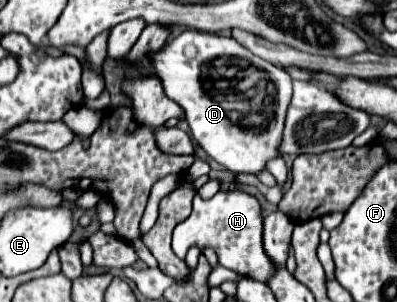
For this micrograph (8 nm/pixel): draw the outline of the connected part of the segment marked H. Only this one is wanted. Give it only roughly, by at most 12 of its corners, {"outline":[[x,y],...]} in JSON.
{"outline":[[219,191],[175,225],[171,245],[211,247],[223,267],[269,283],[257,197]]}

